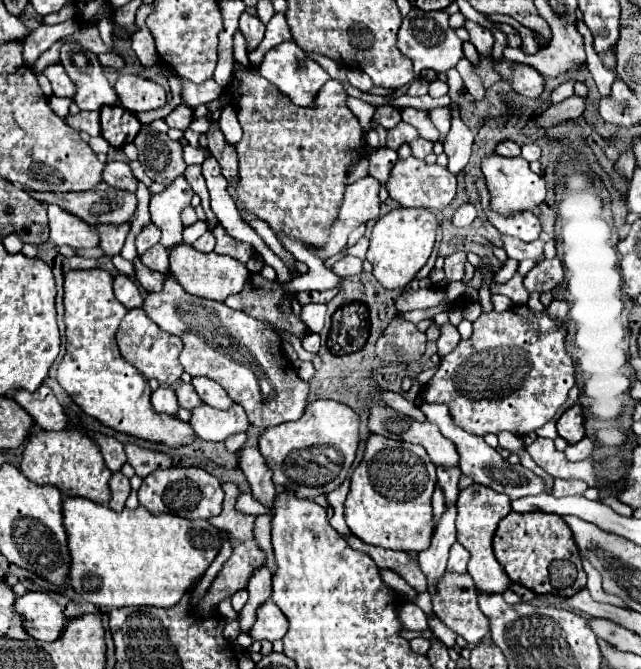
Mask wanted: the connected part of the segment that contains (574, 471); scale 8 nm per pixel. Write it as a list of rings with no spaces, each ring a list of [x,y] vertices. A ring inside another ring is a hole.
[[[536,438],[528,448],[532,460],[544,468],[554,478],[576,478],[584,480],[588,486],[596,486],[596,472],[594,460],[586,458],[584,462],[568,462],[564,452],[554,448],[554,440],[550,438]]]

